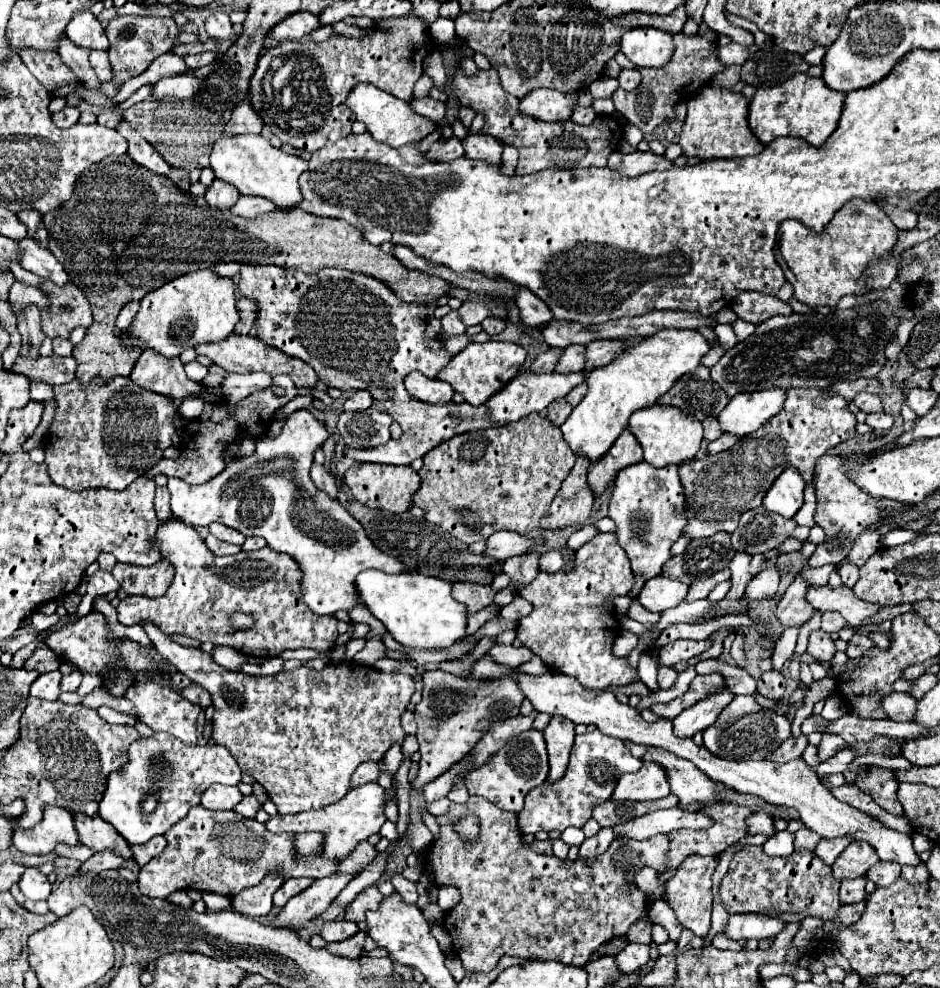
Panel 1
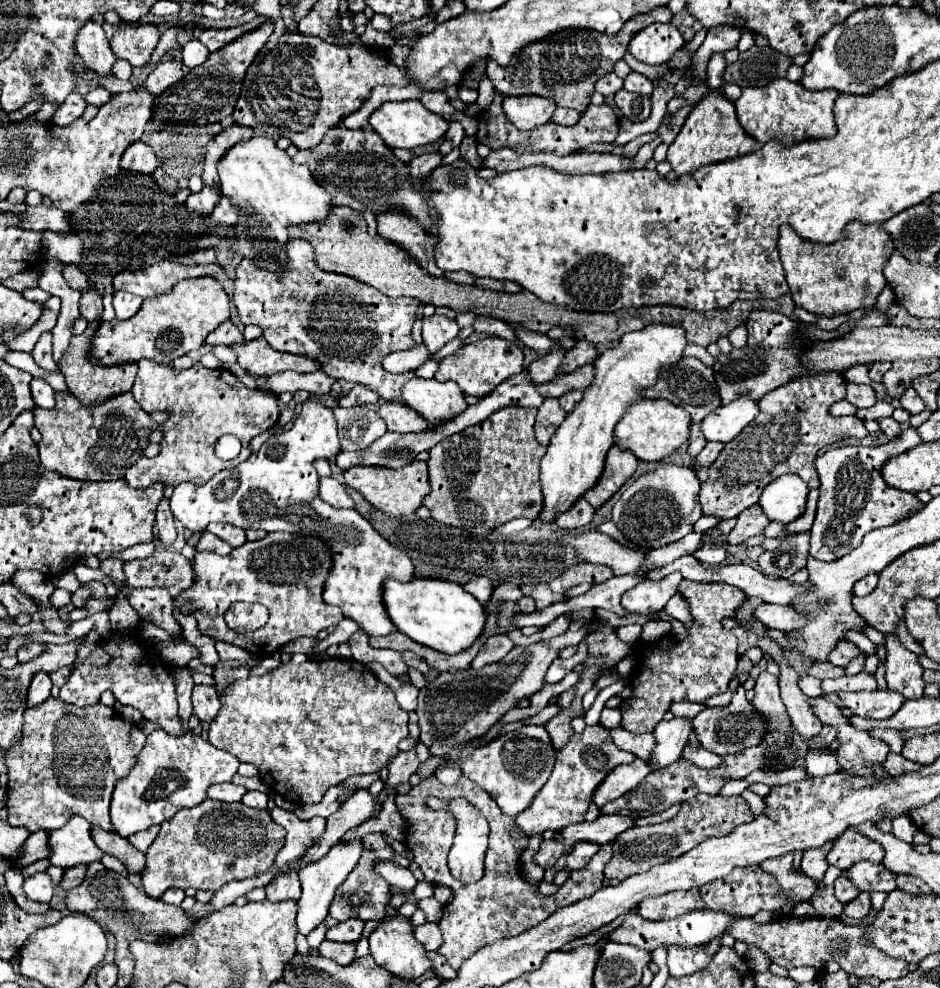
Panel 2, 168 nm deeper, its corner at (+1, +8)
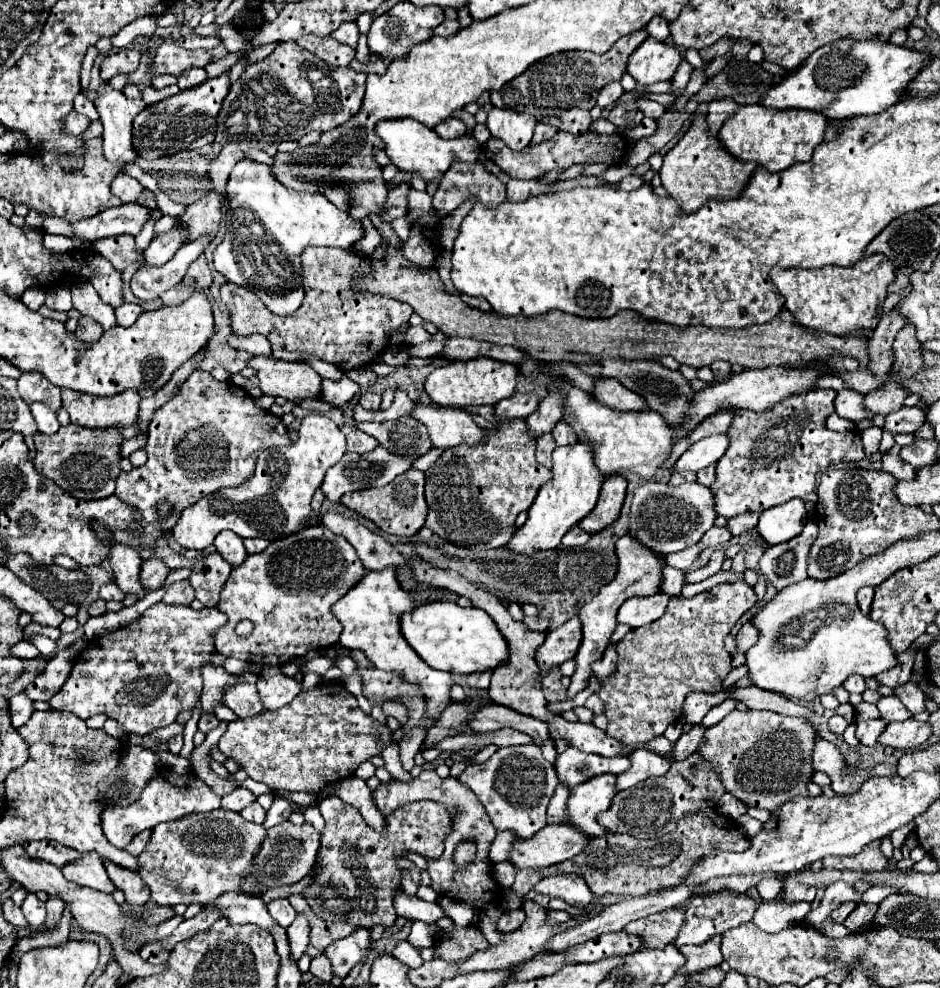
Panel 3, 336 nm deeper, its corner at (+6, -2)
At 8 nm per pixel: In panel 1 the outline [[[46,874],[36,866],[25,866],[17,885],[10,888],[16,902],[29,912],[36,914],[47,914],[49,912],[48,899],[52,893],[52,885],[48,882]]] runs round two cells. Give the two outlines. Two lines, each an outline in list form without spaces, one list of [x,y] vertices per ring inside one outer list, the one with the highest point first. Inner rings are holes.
[[[25,866],[17,886],[19,886],[19,890],[28,900],[46,901],[53,891],[53,884],[48,882],[49,880],[46,876],[36,866]]]
[[[13,885],[9,892],[13,894],[16,902],[18,902],[18,904],[20,904],[20,906],[26,910],[29,910],[29,912],[41,915],[47,914],[49,912],[48,903],[46,901],[28,900],[28,898],[24,897],[24,894],[21,893],[21,890],[19,890],[19,886]]]

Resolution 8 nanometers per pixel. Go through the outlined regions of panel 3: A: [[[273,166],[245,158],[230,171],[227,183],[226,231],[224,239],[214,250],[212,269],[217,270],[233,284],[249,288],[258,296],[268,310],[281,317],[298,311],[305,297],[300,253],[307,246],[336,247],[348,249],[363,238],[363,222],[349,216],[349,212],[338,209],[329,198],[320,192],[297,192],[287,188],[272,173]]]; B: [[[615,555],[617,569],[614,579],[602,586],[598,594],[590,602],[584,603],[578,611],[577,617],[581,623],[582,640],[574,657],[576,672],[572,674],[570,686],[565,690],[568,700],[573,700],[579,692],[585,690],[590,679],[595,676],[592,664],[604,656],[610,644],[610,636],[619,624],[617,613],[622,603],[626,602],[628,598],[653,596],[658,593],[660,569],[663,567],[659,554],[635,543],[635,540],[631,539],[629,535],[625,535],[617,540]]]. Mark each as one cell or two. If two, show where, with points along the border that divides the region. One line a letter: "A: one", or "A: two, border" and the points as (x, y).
A: one
B: one

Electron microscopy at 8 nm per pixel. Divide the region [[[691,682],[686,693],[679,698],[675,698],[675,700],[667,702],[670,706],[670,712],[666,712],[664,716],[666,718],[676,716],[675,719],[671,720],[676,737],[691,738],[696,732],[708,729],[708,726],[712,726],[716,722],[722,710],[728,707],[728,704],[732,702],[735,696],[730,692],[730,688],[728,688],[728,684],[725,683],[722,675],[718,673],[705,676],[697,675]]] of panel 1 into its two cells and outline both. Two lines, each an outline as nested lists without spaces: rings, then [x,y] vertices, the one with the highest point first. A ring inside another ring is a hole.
[[[712,673],[708,675],[697,675],[689,685],[686,693],[682,694],[679,698],[675,698],[668,703],[670,706],[670,712],[666,712],[664,716],[666,718],[674,718],[678,716],[682,711],[689,708],[689,706],[695,705],[696,702],[707,697],[708,694],[715,693],[722,689],[722,685],[725,684],[725,680],[720,674]]]
[[[725,683],[722,685],[722,689],[708,694],[695,705],[689,706],[671,720],[676,737],[691,738],[696,732],[708,729],[708,726],[712,726],[716,722],[722,710],[732,702],[734,696],[728,688],[728,684]]]

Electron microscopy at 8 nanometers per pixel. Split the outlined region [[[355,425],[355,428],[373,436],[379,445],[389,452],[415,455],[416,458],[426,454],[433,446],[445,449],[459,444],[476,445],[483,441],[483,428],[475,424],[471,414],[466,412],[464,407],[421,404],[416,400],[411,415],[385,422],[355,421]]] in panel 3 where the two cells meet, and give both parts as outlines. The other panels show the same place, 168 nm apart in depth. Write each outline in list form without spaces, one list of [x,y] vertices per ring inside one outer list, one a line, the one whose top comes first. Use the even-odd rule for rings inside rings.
[[[415,400],[411,416],[427,428],[435,448],[476,445],[483,441],[483,428],[475,424],[464,407],[428,405]]]
[[[411,415],[385,422],[355,421],[355,425],[355,428],[373,436],[380,446],[392,453],[415,455],[417,458],[433,447],[427,428]]]

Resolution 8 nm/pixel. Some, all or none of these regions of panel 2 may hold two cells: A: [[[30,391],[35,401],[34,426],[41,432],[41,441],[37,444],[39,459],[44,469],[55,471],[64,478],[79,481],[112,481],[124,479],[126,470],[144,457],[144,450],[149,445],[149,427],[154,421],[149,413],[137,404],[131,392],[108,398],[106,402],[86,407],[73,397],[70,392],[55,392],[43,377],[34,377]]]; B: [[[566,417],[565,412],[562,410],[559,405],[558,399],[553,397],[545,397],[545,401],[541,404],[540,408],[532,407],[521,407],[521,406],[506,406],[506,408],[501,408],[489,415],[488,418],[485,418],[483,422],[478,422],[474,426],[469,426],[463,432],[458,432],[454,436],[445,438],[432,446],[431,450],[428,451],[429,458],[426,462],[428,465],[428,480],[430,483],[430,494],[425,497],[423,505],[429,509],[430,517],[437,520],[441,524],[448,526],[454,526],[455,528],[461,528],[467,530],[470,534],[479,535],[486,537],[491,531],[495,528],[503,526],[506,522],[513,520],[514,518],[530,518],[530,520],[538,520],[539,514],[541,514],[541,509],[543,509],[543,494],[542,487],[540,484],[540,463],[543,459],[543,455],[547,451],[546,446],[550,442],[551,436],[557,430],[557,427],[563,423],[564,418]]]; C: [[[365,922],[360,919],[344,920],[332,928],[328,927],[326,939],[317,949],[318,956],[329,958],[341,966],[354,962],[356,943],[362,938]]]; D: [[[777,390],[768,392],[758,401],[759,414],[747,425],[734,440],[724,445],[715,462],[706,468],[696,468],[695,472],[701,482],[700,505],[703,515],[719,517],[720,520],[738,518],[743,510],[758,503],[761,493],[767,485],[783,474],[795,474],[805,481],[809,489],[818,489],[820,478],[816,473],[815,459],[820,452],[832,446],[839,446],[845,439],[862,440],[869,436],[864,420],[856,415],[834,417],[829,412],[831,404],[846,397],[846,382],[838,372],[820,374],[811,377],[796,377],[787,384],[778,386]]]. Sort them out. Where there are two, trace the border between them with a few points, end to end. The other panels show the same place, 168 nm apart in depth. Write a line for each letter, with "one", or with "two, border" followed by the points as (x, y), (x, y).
A: two, border (56, 392), (54, 394), (55, 404), (50, 409), (36, 407)
B: two, border (538, 409), (535, 414), (533, 432), (536, 439), (545, 446)
C: two, border (325, 939), (340, 941), (355, 943)
D: one

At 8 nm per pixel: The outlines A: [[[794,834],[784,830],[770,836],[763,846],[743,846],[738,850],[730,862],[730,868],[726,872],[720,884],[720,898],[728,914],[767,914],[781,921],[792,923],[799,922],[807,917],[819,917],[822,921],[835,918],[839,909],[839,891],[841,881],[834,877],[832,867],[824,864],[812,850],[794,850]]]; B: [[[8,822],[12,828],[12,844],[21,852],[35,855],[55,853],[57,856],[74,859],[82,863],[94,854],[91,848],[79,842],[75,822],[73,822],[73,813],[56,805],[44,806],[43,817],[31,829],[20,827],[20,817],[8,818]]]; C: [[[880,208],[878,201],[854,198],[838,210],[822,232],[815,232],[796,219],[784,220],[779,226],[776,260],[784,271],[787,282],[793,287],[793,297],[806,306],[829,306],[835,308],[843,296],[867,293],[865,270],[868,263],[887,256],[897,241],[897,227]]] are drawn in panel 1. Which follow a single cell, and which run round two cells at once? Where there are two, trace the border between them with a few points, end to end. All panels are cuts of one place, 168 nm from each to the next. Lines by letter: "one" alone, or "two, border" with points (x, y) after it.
A: two, border (762, 846), (761, 848), (766, 853), (773, 856), (786, 856), (794, 851)
B: two, border (79, 842), (67, 844), (61, 841), (53, 849), (55, 852)
C: one

